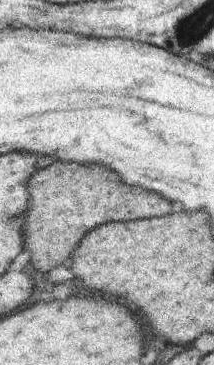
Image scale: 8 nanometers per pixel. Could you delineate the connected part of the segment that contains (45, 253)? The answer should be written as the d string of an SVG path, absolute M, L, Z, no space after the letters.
M52 163L50 167L36 173L32 179L32 207L28 207L28 219L24 219L24 249L30 253L30 263L40 274L47 273L56 265L64 265L76 243L90 233L94 227L100 227L110 221L132 221L132 219L150 219L164 217L172 213L172 203L158 193L150 193L140 187L128 187L120 177L104 165L78 165L78 163Z

